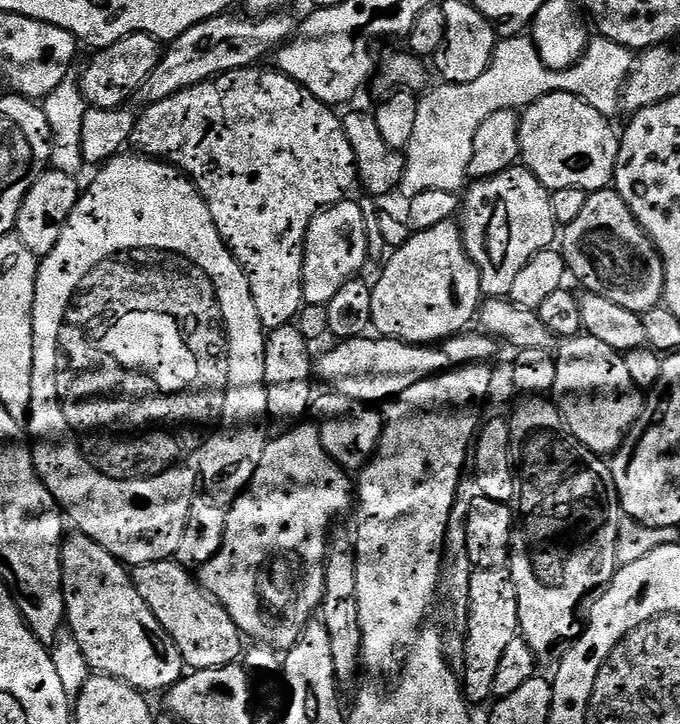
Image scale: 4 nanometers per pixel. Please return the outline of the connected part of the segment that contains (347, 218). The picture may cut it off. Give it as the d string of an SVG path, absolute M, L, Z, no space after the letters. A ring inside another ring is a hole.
M345 198L331 204L318 213L310 222L304 239L304 261L302 262L302 282L304 283L304 303L325 306L346 286L346 282L357 279L369 263L366 225L362 210L355 199Z

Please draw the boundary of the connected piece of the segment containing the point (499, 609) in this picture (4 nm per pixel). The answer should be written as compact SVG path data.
M507 567L475 569L470 578L470 626L466 634L466 662L462 673L464 699L469 705L487 705L493 699L498 662L506 646L518 639L519 630L518 590L514 590L511 571Z

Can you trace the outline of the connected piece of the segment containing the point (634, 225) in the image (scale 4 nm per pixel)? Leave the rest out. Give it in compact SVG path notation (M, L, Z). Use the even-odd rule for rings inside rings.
M611 187L603 188L600 192L589 192L586 206L574 222L570 222L563 229L562 251L567 271L581 284L584 292L593 292L602 298L610 298L618 306L626 306L626 310L649 312L657 307L664 299L664 260L660 256L656 243L648 237L647 230L634 218L630 206Z

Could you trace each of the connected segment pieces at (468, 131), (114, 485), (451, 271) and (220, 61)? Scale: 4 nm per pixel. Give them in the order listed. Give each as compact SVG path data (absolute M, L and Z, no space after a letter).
M531 35L497 39L490 66L486 66L486 74L465 84L441 83L440 88L433 87L419 97L416 106L418 118L414 122L414 134L410 134L398 191L409 197L430 190L459 193L469 179L468 167L478 126L490 114L508 109L523 110L546 94L574 94L594 106L594 110L603 116L615 117L616 108L618 112L616 52L618 46L613 40L592 38L584 56L576 64L556 72L542 62Z
M121 154L112 157L107 164L99 165L96 177L81 191L78 202L62 230L62 238L58 238L58 246L50 250L48 256L39 261L40 269L36 275L36 293L34 294L34 310L32 311L32 333L34 334L34 374L32 375L32 410L26 421L26 428L32 431L32 436L40 440L37 444L31 445L32 460L36 464L36 473L40 475L40 481L48 487L50 494L60 505L63 515L69 521L76 523L76 528L91 543L102 546L114 558L125 566L135 566L138 564L149 564L159 560L170 560L175 557L178 550L178 542L182 539L182 530L186 526L188 511L194 499L192 491L196 488L200 476L208 484L213 484L216 488L221 488L228 495L228 498L235 497L247 488L252 480L254 470L258 470L258 462L262 458L262 450L266 443L266 435L256 423L260 419L268 416L268 403L266 402L266 390L264 389L264 341L266 339L266 329L258 318L258 310L254 310L254 298L250 294L248 279L240 263L232 256L232 251L224 244L224 240L218 234L214 218L210 218L210 210L206 202L200 197L200 191L192 185L191 180L180 171L174 164L165 162L160 158L153 158L143 154Z
M455 219L439 222L436 226L431 226L428 230L422 230L421 232L413 232L408 241L402 247L395 249L387 257L384 269L380 272L380 277L374 280L372 284L372 328L375 329L381 337L390 340L405 340L408 344L435 344L437 342L443 342L450 336L455 336L467 329L468 324L477 319L478 309L482 303L482 293L480 290L480 271L476 269L476 264L468 257L468 252L464 248L464 238L460 234L459 223Z
M281 10L267 18L249 19L249 24L235 20L232 14L225 14L190 26L190 30L186 30L163 49L158 66L154 66L150 78L146 78L144 85L136 91L135 103L147 106L162 102L162 98L170 98L190 86L213 80L223 72L259 65L263 61L260 59L267 52L268 55L275 53L276 49L291 40L296 32L298 20L290 13L291 11Z

